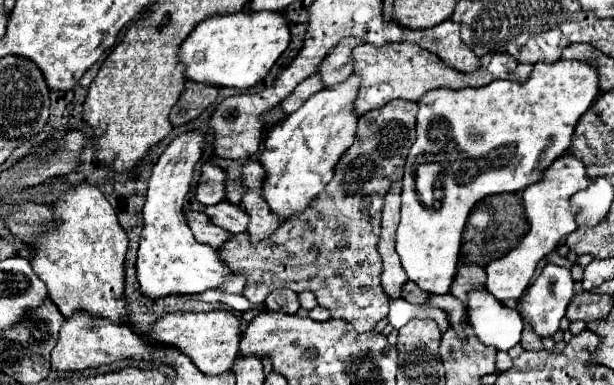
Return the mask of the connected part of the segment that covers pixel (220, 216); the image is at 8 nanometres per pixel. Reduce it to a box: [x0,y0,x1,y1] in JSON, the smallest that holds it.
[204,200,248,234]

